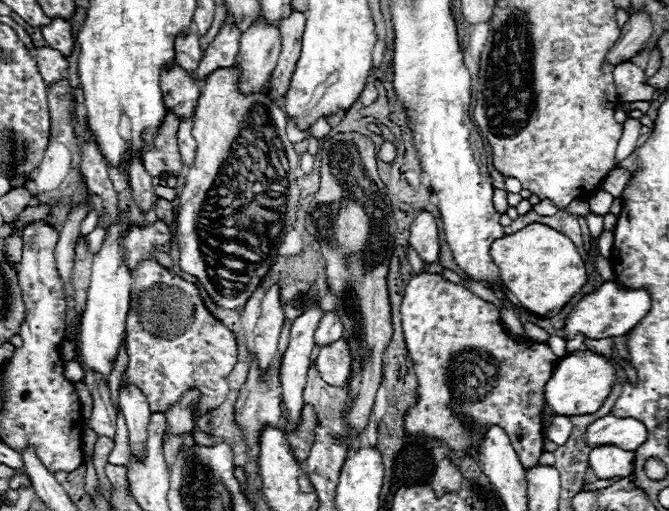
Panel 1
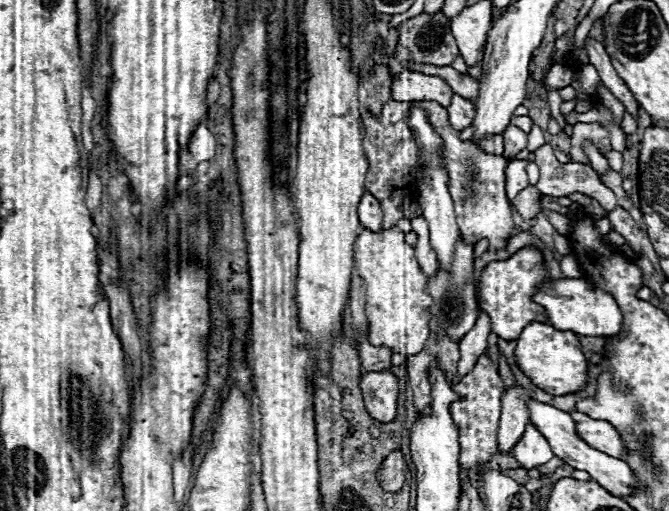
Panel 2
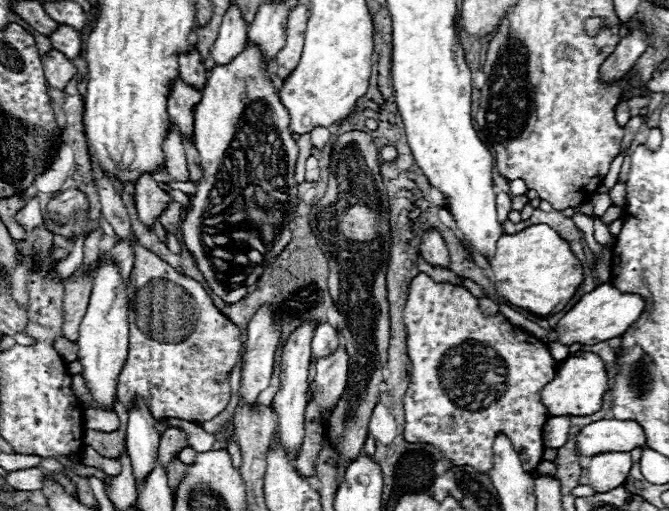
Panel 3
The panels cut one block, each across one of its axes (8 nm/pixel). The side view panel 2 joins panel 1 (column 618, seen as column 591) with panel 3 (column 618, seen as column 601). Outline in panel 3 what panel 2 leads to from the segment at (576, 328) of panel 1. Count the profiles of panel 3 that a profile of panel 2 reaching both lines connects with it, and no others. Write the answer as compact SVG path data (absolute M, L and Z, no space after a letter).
M610 282L600 284L596 290L584 294L578 304L558 322L558 326L554 328L552 336L546 338L544 342L552 342L558 340L566 346L580 342L580 344L598 344L616 336L622 336L644 312L644 298L640 298L638 294L622 294L620 290L616 290Z

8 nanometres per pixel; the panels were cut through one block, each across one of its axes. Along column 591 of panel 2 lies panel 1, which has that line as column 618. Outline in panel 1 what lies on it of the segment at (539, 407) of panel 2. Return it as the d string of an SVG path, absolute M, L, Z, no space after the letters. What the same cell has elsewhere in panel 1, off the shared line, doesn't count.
M594 446L590 452L590 468L598 478L630 476L634 468L634 452L622 450L618 446Z

